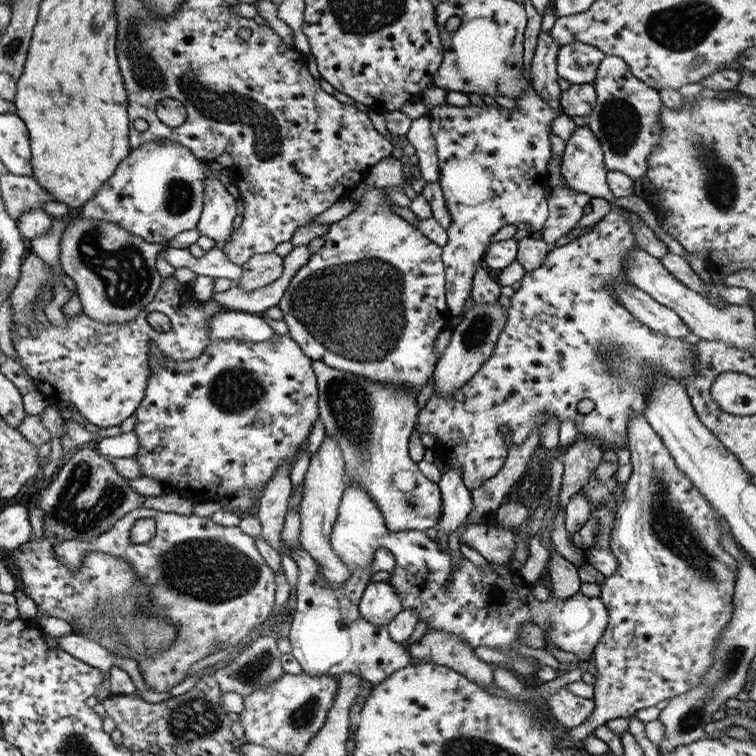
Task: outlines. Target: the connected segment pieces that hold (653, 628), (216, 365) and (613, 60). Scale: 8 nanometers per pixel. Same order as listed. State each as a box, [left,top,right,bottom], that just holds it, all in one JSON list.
[[560,413,737,748],[132,334,318,503],[586,55,663,181]]

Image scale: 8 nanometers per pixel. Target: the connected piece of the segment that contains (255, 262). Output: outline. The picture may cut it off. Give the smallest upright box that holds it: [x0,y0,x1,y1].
[233,252,283,291]

